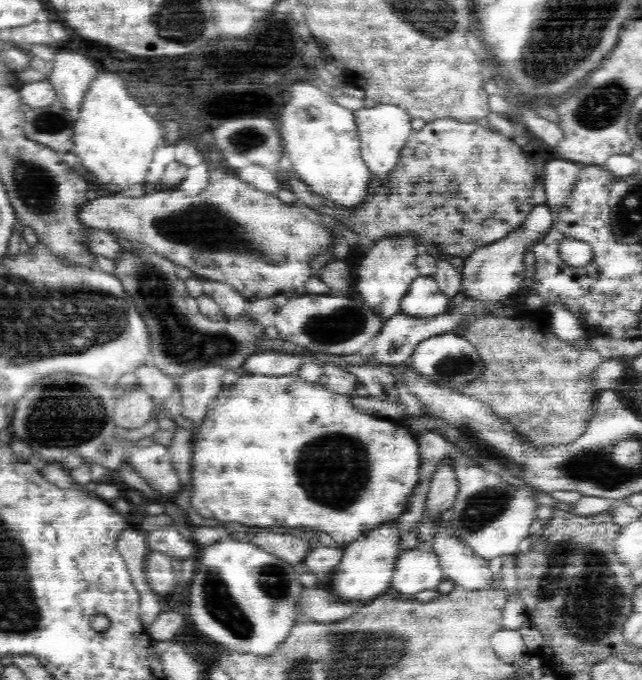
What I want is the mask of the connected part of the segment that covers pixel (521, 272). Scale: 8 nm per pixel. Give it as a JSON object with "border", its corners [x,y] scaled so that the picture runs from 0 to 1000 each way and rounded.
{"border":[[[850,300],[833,301],[810,334],[791,341],[777,354],[741,366],[718,387],[718,428],[732,441],[782,443],[801,434],[815,421],[821,403],[816,393],[816,372],[843,354],[858,337],[863,326],[861,309]]]}

